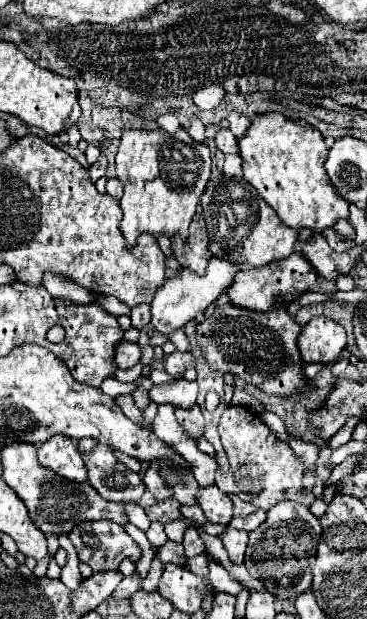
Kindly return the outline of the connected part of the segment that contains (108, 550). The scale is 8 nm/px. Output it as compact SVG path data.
M81 522L69 532L79 560L87 562L93 572L117 570L123 558L139 560L141 550L135 540L115 522Z

